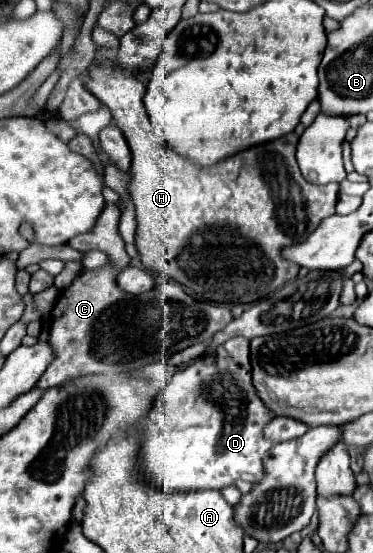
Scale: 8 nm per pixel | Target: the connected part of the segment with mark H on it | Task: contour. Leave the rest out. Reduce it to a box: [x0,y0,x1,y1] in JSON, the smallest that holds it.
[88,62,338,304]

